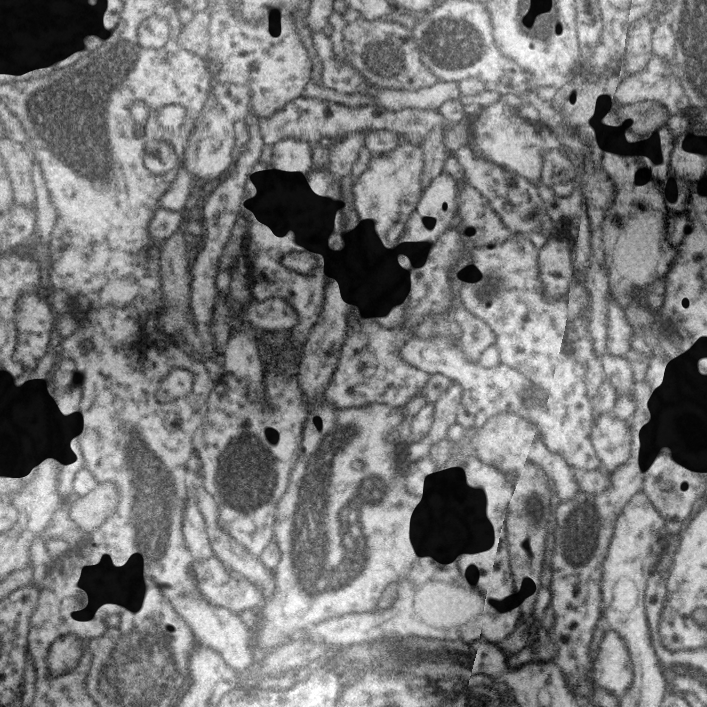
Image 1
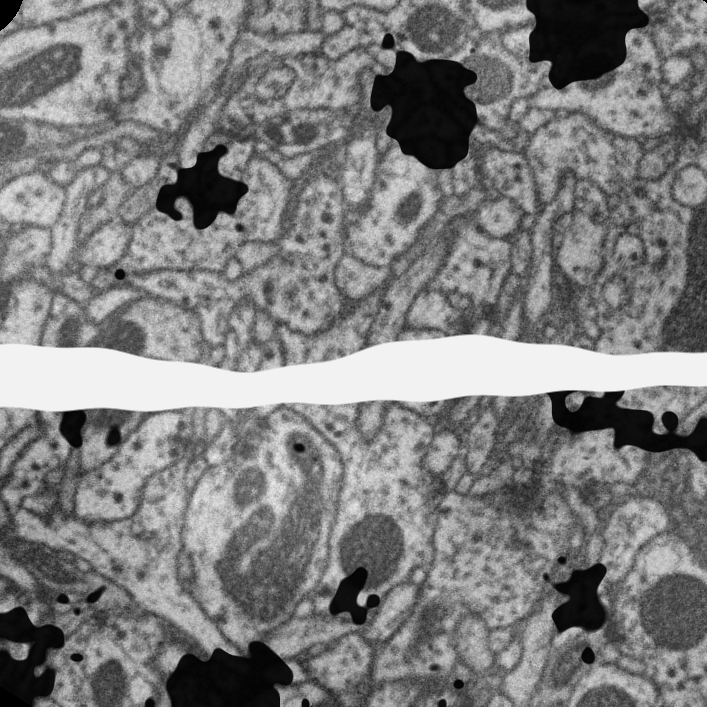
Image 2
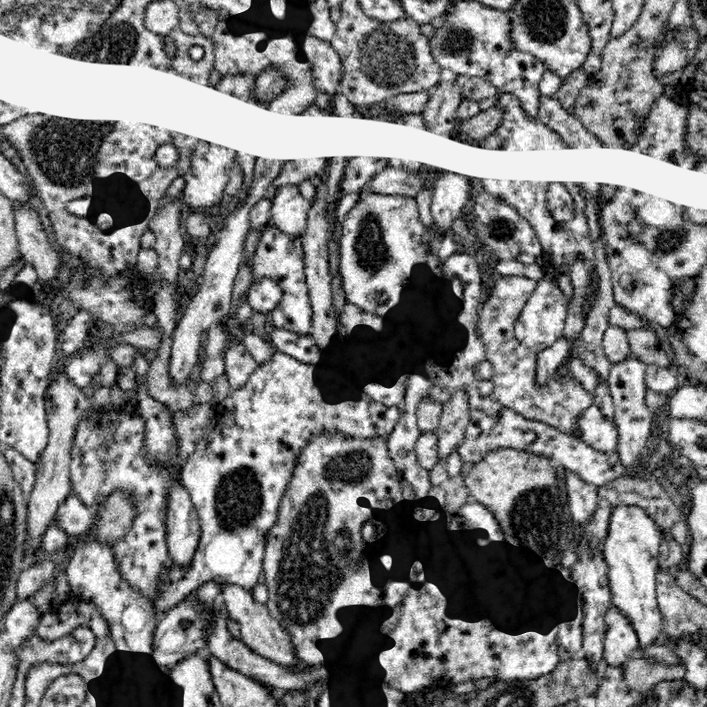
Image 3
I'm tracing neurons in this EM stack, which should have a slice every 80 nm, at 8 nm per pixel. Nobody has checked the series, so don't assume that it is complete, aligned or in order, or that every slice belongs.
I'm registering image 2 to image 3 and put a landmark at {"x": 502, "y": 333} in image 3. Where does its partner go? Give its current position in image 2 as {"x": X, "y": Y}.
{"x": 247, "y": 213}

